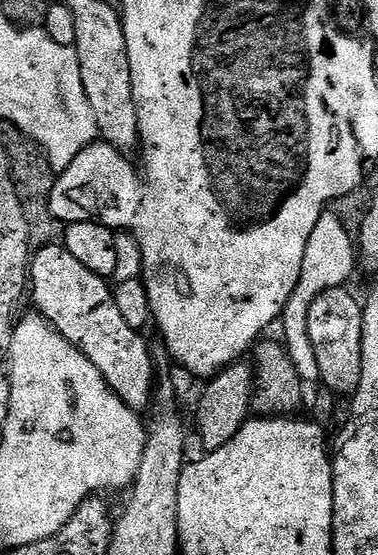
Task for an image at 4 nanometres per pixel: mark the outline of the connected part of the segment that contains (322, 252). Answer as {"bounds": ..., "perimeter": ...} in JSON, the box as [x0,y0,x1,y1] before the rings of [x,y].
{"bounds":[282,213,358,384],"perimeter":[[[325,213],[320,216],[318,225],[314,225],[314,233],[310,233],[310,241],[306,245],[306,257],[302,257],[302,273],[298,277],[298,285],[284,306],[282,324],[284,323],[284,336],[282,342],[288,349],[288,356],[294,361],[294,369],[298,369],[300,378],[305,384],[319,384],[320,373],[318,360],[315,356],[314,345],[310,341],[309,314],[314,299],[319,294],[335,287],[344,287],[351,277],[352,270],[358,267],[358,248],[354,242],[353,232],[342,225],[335,213]]]}

